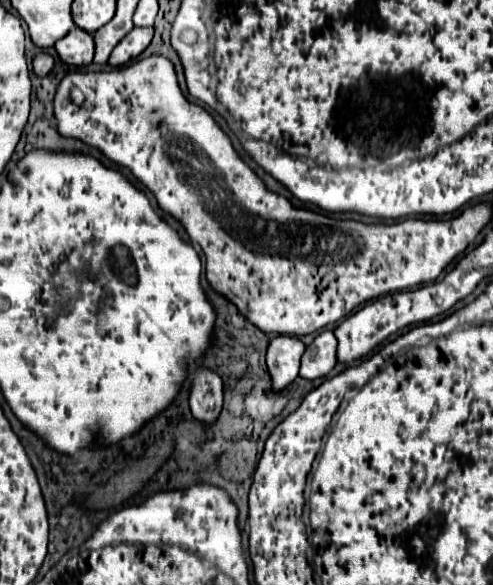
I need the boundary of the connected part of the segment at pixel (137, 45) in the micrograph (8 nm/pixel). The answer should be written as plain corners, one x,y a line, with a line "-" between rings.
134,27
118,45
116,49
112,51
108,63
112,67
120,67
120,65
126,65
128,61
136,59
152,41
152,35
154,35
154,27

